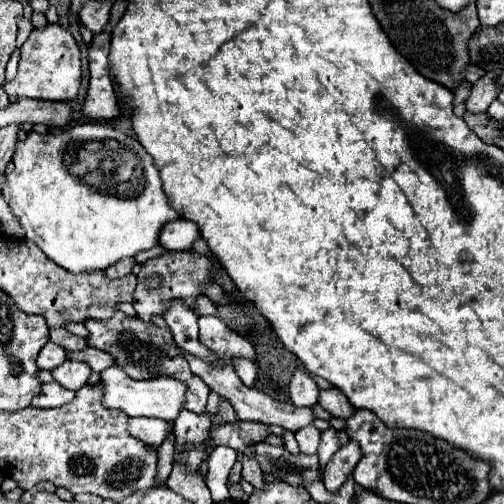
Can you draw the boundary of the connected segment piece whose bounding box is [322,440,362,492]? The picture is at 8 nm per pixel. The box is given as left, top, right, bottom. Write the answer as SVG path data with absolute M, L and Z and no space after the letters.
M348 442L346 446L342 446L326 464L324 468L324 486L330 492L338 492L338 488L344 484L344 480L352 474L356 462L360 460L362 452L360 446L356 446L356 442Z

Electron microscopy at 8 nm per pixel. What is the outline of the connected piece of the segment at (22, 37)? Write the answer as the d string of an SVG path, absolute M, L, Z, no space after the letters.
M21 16L18 19L18 34L16 39L18 47L21 47L21 45L28 39L32 29L32 23L28 21L24 16Z

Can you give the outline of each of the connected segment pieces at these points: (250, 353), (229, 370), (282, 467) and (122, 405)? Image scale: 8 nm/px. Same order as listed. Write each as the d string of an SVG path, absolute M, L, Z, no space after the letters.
M200 316L198 318L200 326L200 338L202 342L220 354L220 358L232 358L232 356L242 356L242 358L254 358L254 346L234 330L230 330L220 318L216 316Z
M184 354L184 358L188 360L190 370L192 370L196 376L200 376L206 386L210 386L214 392L218 392L220 396L224 396L224 398L228 398L228 400L232 402L232 406L234 406L234 410L236 410L236 414L238 414L240 420L264 422L264 424L268 424L268 426L270 426L270 424L278 424L278 426L282 426L282 428L286 428L286 430L292 430L292 432L296 432L296 430L302 428L302 426L308 426L308 424L314 420L312 408L292 406L292 402L278 402L278 400L270 398L268 394L264 394L264 392L260 392L260 390L256 390L256 388L244 386L244 384L240 382L240 378L236 376L236 372L234 372L230 360L228 360L224 366L208 366L208 364L200 362L198 358L192 358L190 354Z
M266 442L256 444L256 458L262 466L262 472L272 474L278 480L284 480L292 486L304 482L316 482L322 478L320 460L316 454L290 454L284 446L270 446Z
M112 366L100 372L100 382L104 386L102 406L122 410L128 416L150 416L150 418L174 420L176 414L184 408L186 386L174 378L160 376L160 378L150 378L150 380L134 380L134 378L128 378L124 370L118 370L116 366Z

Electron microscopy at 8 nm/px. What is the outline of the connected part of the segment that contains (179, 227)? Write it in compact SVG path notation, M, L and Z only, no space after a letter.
M176 218L166 226L162 226L158 238L160 238L160 246L164 246L166 250L172 250L172 252L190 250L198 238L198 228L194 226L194 222Z

